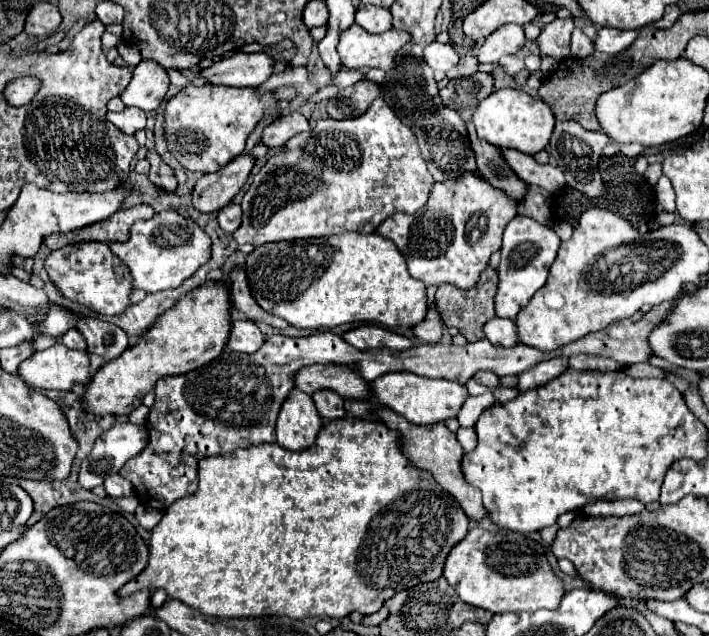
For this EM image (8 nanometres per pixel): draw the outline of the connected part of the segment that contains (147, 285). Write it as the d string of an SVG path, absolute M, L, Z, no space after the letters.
M164 211L156 213L152 219L146 221L136 221L130 227L130 239L124 243L110 243L110 251L130 269L132 273L132 287L134 289L144 289L148 293L156 291L166 291L166 289L176 289L184 279L192 277L198 267L202 267L208 257L210 257L210 237L192 221L176 211Z

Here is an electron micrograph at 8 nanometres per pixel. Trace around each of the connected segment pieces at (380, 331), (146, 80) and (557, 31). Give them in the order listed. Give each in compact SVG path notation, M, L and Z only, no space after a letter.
M360 325L356 329L346 331L342 337L346 343L350 343L352 347L362 349L362 351L368 351L368 349L406 351L406 349L414 347L412 339L398 335L398 333L392 333L392 331L378 327L378 325Z
M142 59L134 67L132 81L128 83L128 87L124 89L120 99L126 105L134 105L144 111L154 111L166 97L168 85L170 85L170 77L160 63Z
M556 19L544 25L542 33L538 35L538 49L540 55L554 57L556 61L564 61L570 57L570 33L574 29L572 19Z

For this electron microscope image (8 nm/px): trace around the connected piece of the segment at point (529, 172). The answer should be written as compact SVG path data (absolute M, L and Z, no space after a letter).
M502 149L508 165L516 171L516 175L528 185L540 185L546 191L560 191L566 181L564 173L556 165L542 165L532 155L524 155L516 149Z

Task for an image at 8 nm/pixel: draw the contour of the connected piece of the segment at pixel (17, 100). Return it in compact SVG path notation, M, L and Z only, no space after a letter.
M20 77L20 79L12 81L12 83L8 83L4 93L8 97L8 103L24 105L36 95L38 87L40 87L40 81L36 81L36 77Z

